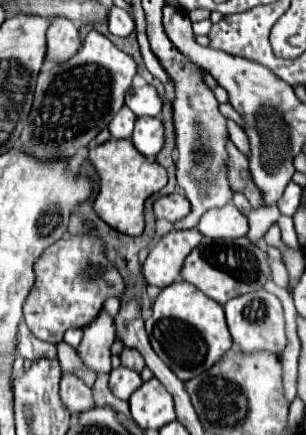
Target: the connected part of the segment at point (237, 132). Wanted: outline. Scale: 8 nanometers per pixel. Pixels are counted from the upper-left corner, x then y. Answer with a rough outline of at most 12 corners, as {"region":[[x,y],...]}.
{"region":[[226,119],[228,135],[244,155],[248,155],[248,137],[242,127]]}

